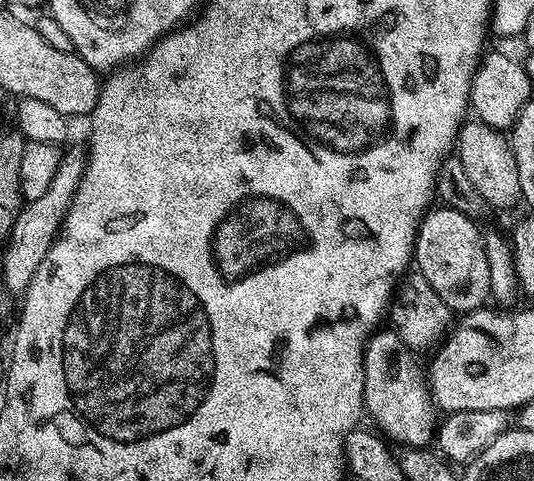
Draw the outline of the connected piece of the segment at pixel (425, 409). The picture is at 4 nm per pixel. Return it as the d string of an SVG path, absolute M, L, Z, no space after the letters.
M374 331L365 343L365 412L368 417L370 415L377 423L382 424L403 446L432 445L439 416L435 411L433 395L429 393L426 373L422 365L421 368L417 365L418 357L410 352L396 332L381 331Z

